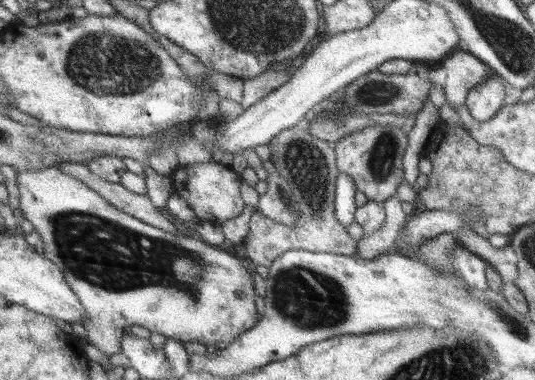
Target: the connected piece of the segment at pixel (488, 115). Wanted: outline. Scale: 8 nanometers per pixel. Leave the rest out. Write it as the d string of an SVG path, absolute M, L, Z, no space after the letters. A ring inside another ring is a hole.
M489 69L489 78L469 90L465 105L475 120L485 122L492 119L504 105L506 80Z

